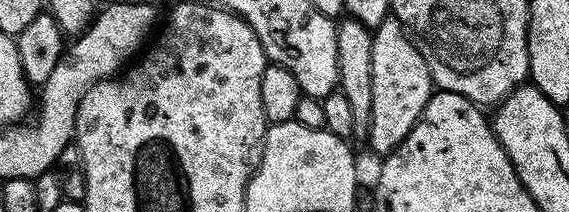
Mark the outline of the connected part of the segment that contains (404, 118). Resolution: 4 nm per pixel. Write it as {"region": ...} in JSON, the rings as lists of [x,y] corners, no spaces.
{"region":[[[385,21],[374,28],[371,36],[371,122],[369,124],[370,150],[390,153],[411,132],[425,105],[431,100],[431,67],[406,35],[404,24]]]}

